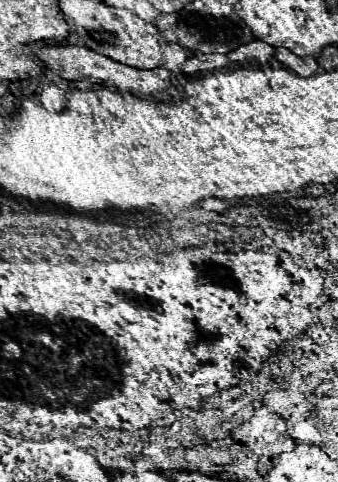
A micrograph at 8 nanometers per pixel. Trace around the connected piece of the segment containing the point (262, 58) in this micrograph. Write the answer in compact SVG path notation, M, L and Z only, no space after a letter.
M253 39L251 43L241 45L233 53L229 53L229 61L233 61L233 63L243 63L245 61L251 67L267 65L273 59L275 59L275 49L269 43L259 41L259 39Z

